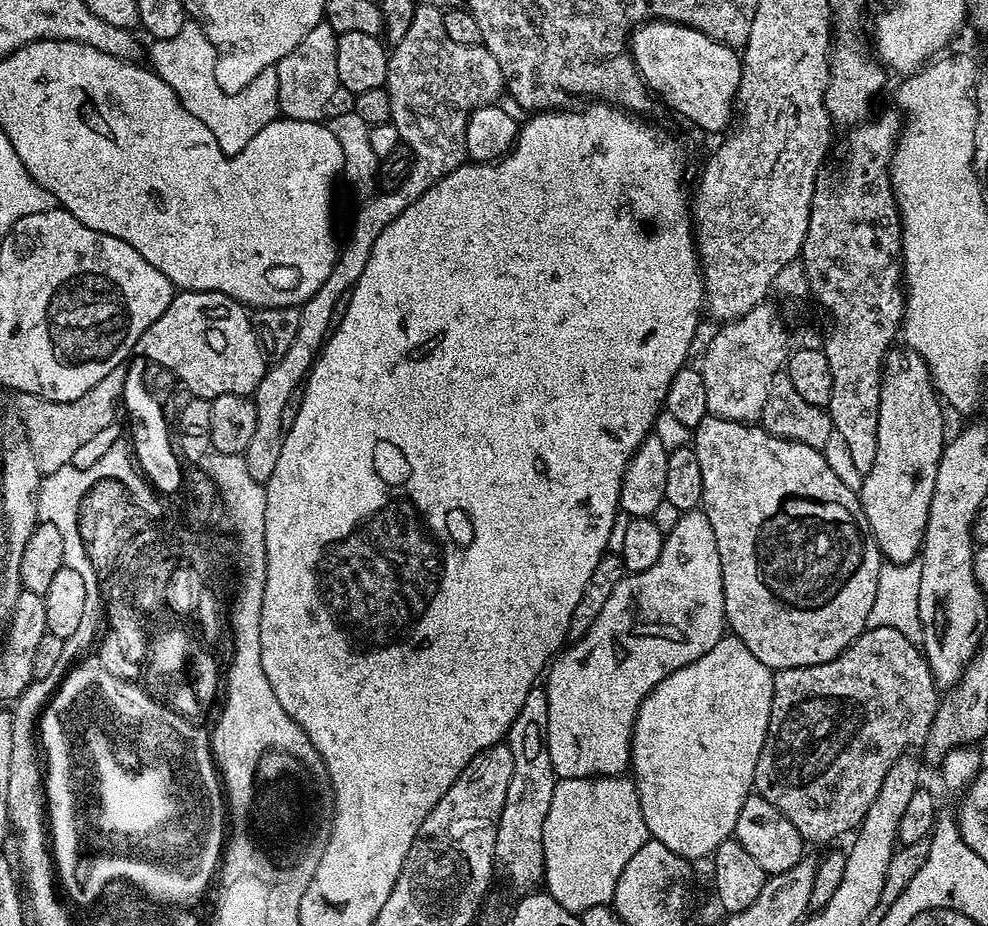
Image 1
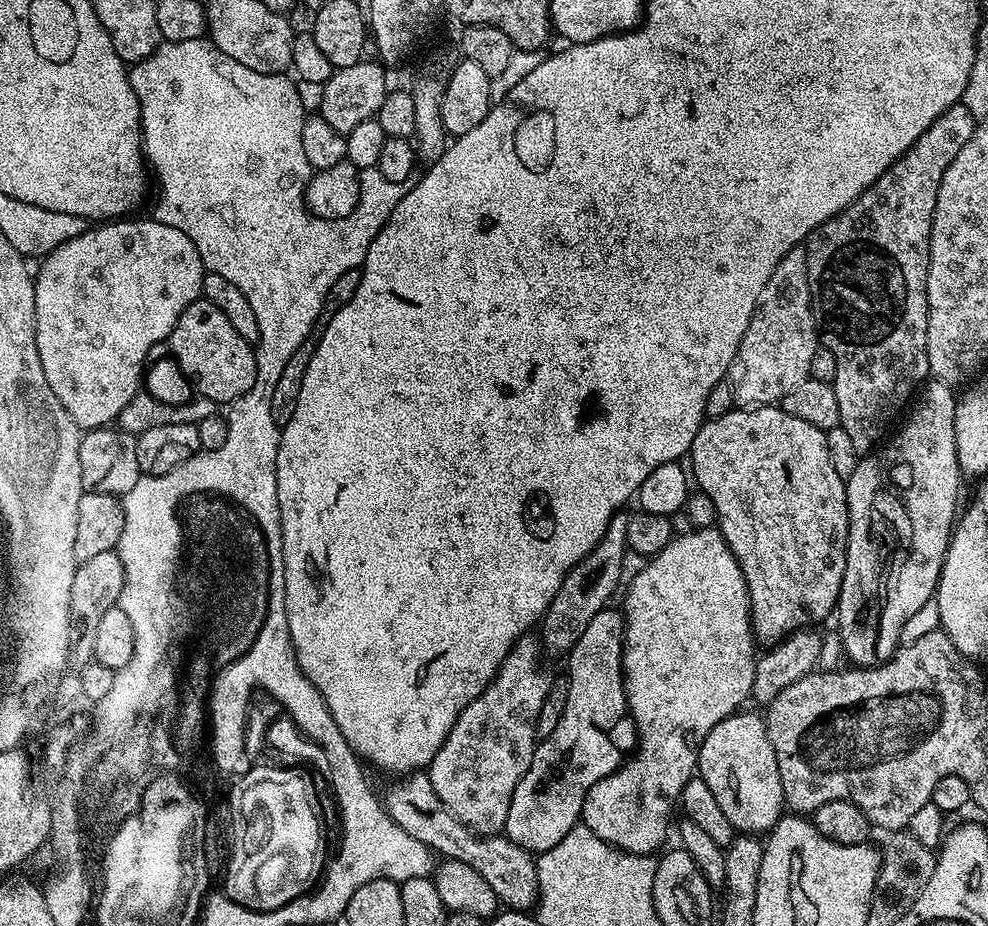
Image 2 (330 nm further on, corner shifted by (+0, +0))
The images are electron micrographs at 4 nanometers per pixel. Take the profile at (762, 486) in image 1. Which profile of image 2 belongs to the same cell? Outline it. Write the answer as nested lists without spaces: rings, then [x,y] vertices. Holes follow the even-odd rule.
[[[757,406],[747,410],[733,410],[722,414],[722,418],[705,419],[692,443],[690,476],[699,491],[710,494],[714,501],[716,522],[724,540],[730,546],[748,587],[748,606],[752,617],[752,634],[764,646],[779,644],[781,640],[793,632],[812,626],[815,620],[824,620],[833,615],[840,597],[840,587],[844,581],[846,570],[846,549],[848,548],[848,490],[846,482],[834,470],[834,462],[830,462],[830,450],[826,446],[828,433],[818,430],[818,426],[810,426],[810,422],[802,422],[802,418],[794,418],[794,414],[786,414],[780,406]]]

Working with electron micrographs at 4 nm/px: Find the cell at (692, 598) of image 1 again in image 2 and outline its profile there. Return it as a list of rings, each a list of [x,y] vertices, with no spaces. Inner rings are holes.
[[[719,527],[698,528],[685,536],[676,536],[645,563],[627,587],[628,597],[622,607],[624,693],[631,723],[636,725],[636,757],[625,759],[615,772],[590,786],[580,818],[602,842],[635,856],[652,856],[665,847],[668,815],[672,807],[677,807],[686,782],[697,775],[700,747],[706,734],[752,695],[758,641],[752,634],[746,578]]]

